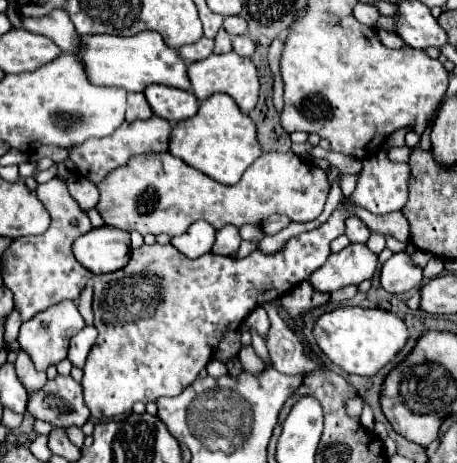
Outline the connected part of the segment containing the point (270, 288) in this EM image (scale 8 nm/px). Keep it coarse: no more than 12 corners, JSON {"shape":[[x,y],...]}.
{"shape":[[363,161],[281,251],[135,249],[93,275],[95,419],[179,395],[227,331],[327,261],[347,201],[403,209],[409,163]]}

